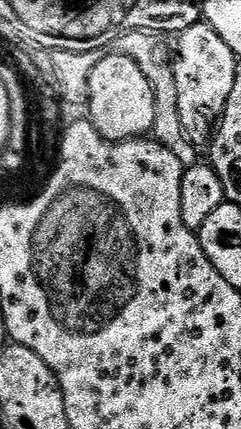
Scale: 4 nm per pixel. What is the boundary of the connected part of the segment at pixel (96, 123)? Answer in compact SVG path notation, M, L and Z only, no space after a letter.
M101 55L98 66L94 66L94 70L90 74L90 90L86 101L87 119L91 120L94 130L98 130L98 134L102 134L102 138L107 140L139 140L147 137L152 132L156 113L154 90L146 78L146 74L142 74L138 62L134 62L128 56L111 55Z

